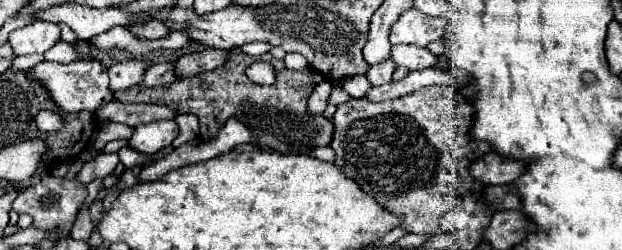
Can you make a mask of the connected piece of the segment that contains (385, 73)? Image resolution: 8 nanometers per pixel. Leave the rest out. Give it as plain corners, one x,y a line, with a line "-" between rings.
388,58
388,60
382,60
378,64
372,64
370,70
368,70
368,80
372,82
372,86
380,86
380,84
386,84
386,82
392,82
392,72
394,72
396,64

